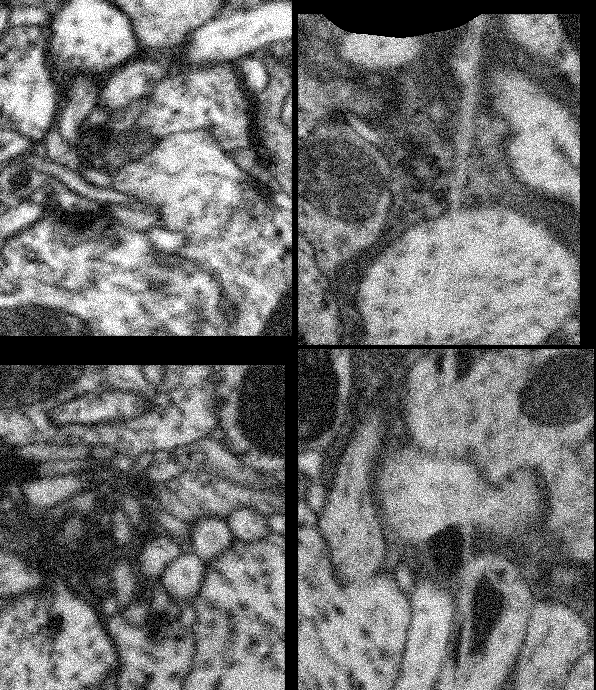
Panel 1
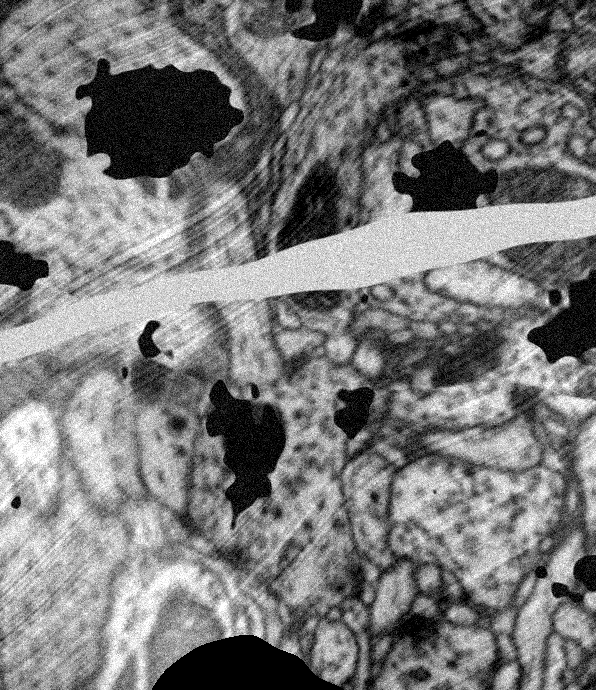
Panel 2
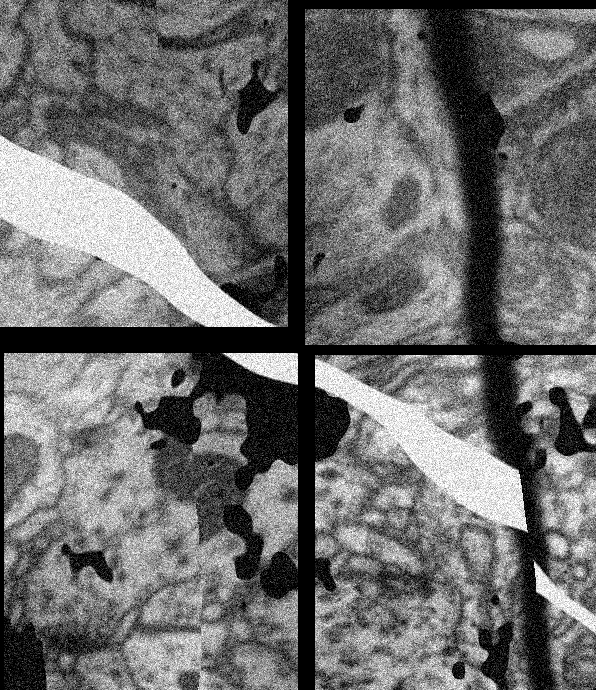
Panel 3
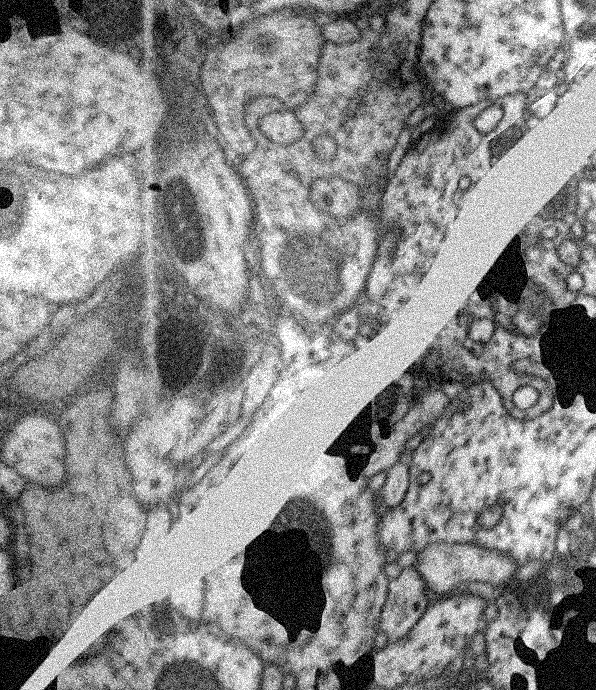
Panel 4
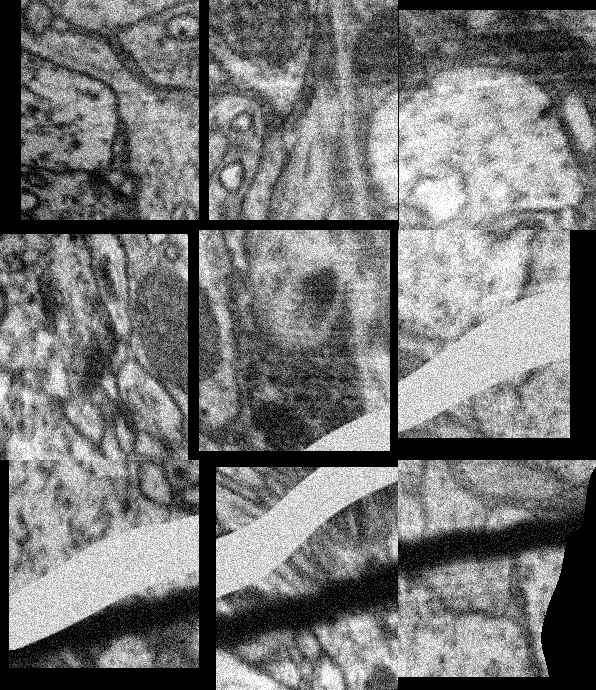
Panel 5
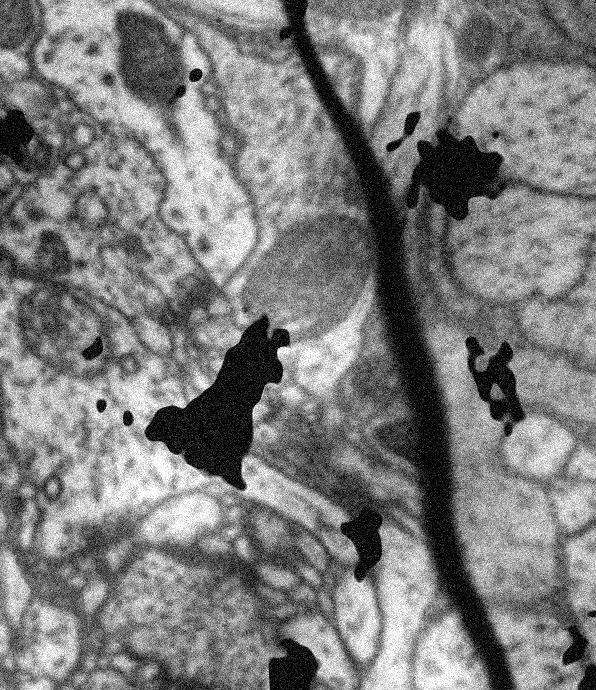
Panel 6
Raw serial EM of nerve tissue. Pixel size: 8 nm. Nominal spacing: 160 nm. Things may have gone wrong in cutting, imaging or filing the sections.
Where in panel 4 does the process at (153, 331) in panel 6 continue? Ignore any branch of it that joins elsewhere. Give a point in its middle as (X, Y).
(382, 455)

